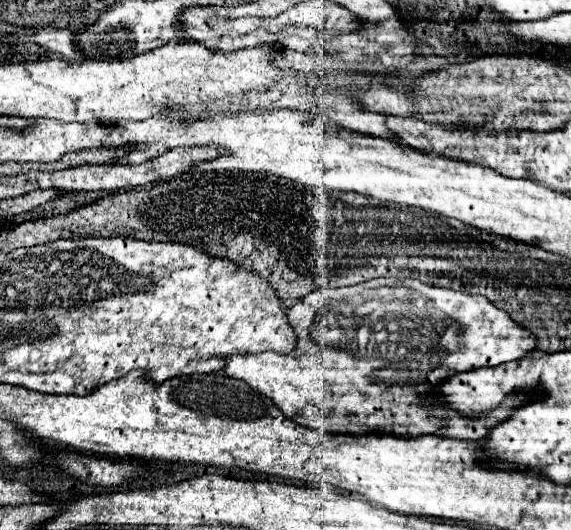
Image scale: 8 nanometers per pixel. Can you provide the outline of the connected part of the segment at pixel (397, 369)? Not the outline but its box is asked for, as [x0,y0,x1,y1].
[223,278,535,440]

